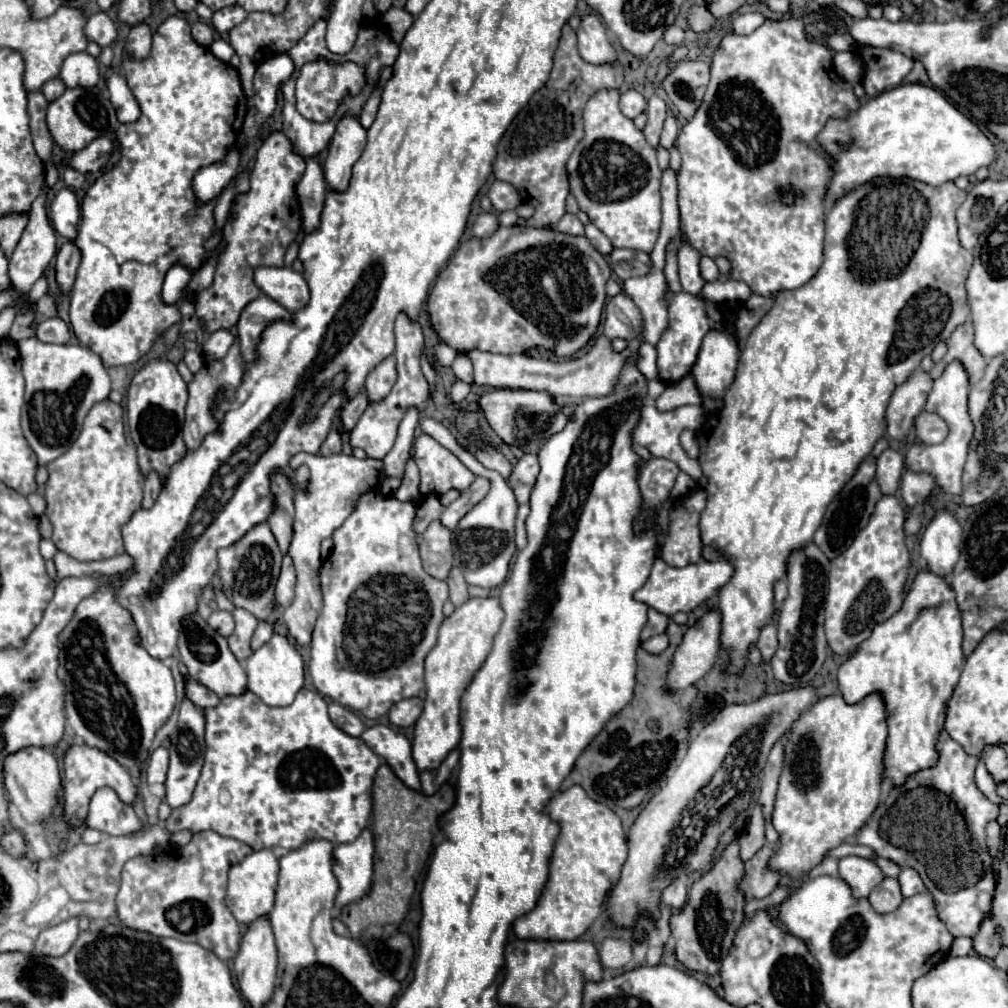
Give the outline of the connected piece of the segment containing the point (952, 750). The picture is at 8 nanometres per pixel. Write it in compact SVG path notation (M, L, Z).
M944 729L938 735L936 751L938 761L934 767L908 777L904 785L890 787L886 799L862 825L854 841L856 845L870 847L878 857L894 861L902 869L916 869L932 893L936 913L948 931L954 937L972 937L990 911L996 875L984 843L976 839L976 833L970 835L968 831L966 817L956 805L954 789L958 789L958 775L974 775L978 759L968 755Z

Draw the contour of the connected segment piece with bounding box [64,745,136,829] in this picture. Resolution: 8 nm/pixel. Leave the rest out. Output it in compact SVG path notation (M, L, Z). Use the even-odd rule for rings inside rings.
M70 745L64 755L64 821L70 829L78 829L84 825L88 801L100 787L112 787L116 793L120 793L120 799L124 803L132 803L136 797L136 787L122 765L114 761L108 753L102 753L102 749L90 749L88 745Z

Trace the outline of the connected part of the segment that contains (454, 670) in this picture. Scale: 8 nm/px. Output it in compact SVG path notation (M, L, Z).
M472 597L456 611L442 621L438 631L436 647L426 655L426 701L424 711L416 721L414 727L414 743L412 743L412 757L418 771L436 769L446 753L450 753L460 737L462 737L462 723L460 723L460 697L472 675L480 669L486 655L492 649L494 633L498 633L498 625L502 625L502 605L498 605L496 597Z

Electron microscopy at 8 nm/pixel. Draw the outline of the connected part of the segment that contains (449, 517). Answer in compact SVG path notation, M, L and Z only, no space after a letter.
M476 477L476 481L474 481L466 491L462 491L462 495L460 495L454 503L450 503L450 505L442 511L442 517L440 517L442 525L446 525L446 529L454 529L454 525L458 525L458 521L460 521L478 501L482 501L482 497L486 497L488 489L490 489L488 479Z

